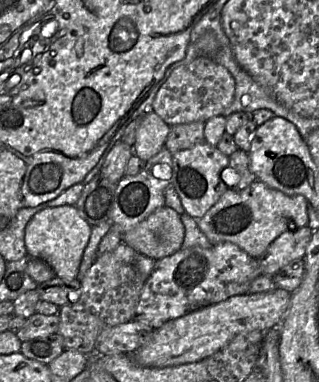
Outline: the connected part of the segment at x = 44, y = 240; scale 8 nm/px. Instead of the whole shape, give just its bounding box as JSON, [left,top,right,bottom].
[25,205,92,280]

